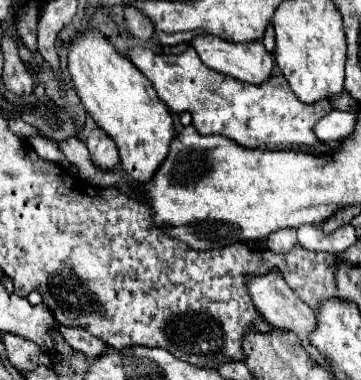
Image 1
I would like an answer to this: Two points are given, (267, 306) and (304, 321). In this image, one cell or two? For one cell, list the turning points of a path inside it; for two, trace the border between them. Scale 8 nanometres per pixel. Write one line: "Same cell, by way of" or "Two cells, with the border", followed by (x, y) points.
Same cell, by way of (268, 305)

